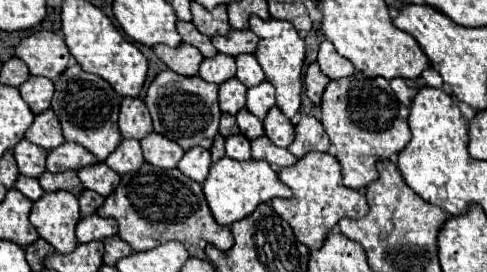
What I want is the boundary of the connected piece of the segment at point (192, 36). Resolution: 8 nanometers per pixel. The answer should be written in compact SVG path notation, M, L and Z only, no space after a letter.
M177 22L177 30L179 30L183 42L199 48L199 52L201 52L205 58L215 58L215 56L217 56L217 50L213 48L211 38L203 36L191 22Z

